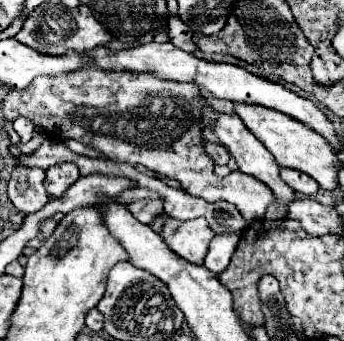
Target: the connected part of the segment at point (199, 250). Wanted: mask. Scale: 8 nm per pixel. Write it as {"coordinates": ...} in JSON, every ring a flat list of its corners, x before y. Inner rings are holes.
{"coordinates":[[170,217,164,223,162,237,176,255,184,257,186,261,194,265,202,265,208,253,208,245,214,235,204,219,178,221]]}

